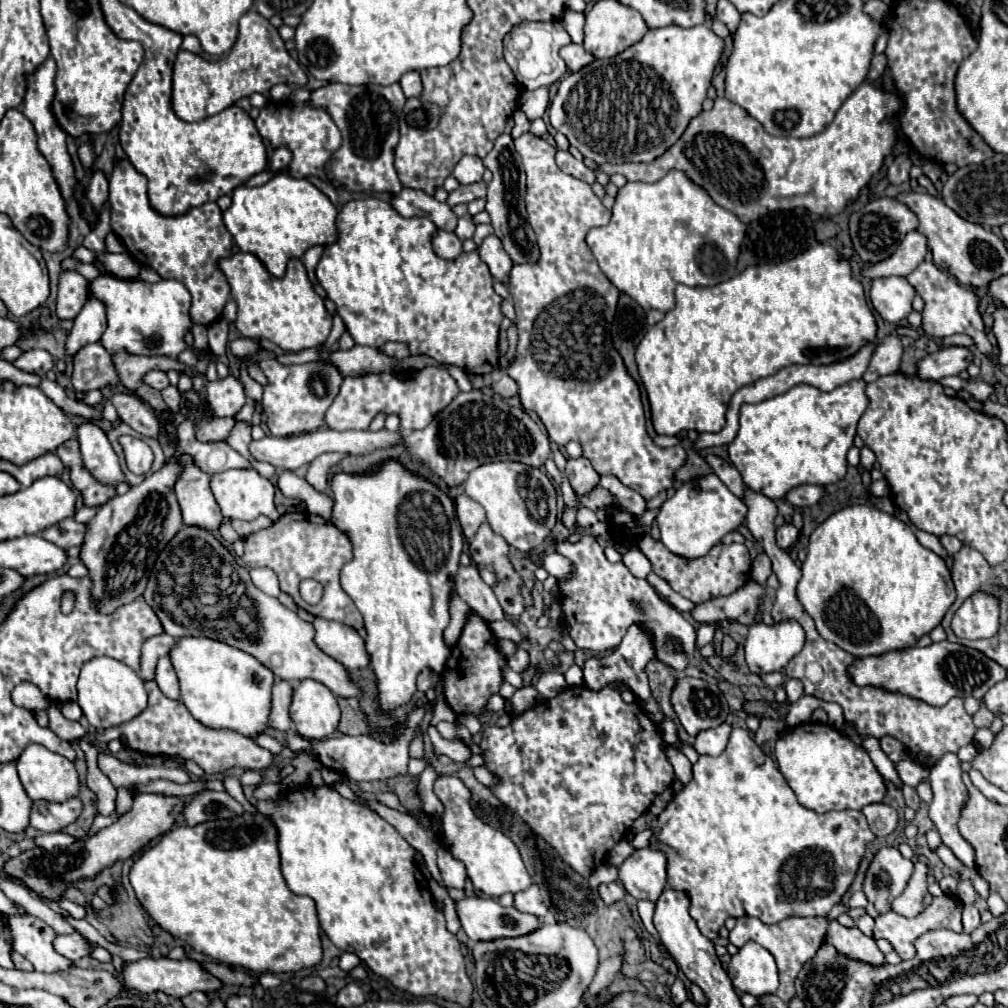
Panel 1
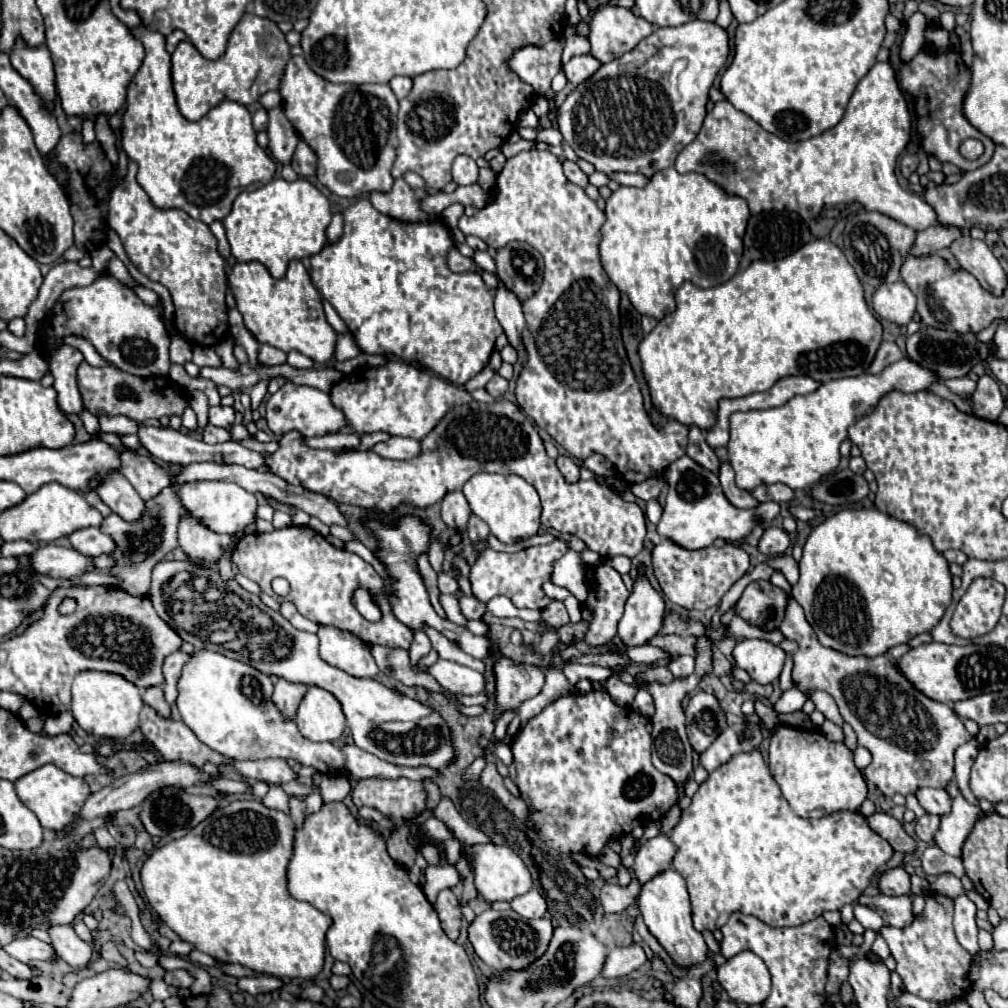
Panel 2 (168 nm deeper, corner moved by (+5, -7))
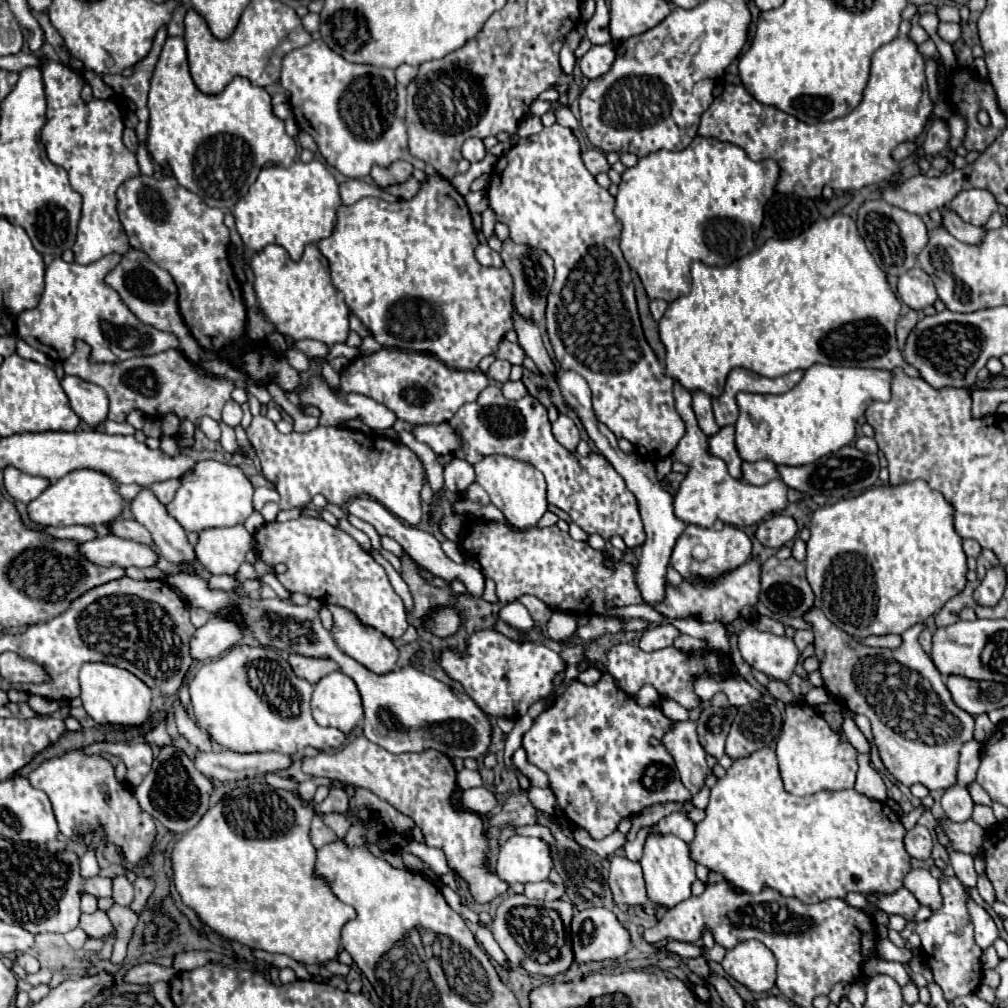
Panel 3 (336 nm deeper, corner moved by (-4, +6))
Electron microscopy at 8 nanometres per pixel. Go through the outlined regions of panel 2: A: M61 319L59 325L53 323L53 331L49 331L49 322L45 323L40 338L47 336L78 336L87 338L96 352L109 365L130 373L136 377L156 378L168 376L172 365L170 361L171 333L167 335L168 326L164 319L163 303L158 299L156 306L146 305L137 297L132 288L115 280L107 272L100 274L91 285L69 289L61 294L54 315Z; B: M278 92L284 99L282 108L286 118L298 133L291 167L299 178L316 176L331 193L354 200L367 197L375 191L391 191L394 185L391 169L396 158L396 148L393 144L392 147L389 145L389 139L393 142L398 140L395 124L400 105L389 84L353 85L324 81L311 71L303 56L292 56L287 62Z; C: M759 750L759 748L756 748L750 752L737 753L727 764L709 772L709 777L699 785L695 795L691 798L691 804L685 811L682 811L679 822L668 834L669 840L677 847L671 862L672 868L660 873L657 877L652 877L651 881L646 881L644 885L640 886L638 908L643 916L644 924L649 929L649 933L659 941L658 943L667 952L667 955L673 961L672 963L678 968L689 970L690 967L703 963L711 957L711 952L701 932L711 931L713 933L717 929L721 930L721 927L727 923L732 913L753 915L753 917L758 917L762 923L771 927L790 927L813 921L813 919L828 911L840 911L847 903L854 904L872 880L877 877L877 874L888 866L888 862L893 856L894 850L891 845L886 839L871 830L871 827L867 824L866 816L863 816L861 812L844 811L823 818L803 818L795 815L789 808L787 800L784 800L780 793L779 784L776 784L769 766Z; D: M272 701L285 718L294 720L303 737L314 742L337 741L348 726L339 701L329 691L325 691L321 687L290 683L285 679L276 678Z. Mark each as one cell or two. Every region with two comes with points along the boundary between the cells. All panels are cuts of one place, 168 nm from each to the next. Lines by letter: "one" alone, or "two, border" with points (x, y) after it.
A: one
B: two, border (298, 136), (302, 138), (315, 154), (316, 175)
C: two, border (671, 868), (680, 875), (686, 884), (691, 909), (691, 922), (700, 932)
D: two, border (308, 686), (294, 712), (293, 718)

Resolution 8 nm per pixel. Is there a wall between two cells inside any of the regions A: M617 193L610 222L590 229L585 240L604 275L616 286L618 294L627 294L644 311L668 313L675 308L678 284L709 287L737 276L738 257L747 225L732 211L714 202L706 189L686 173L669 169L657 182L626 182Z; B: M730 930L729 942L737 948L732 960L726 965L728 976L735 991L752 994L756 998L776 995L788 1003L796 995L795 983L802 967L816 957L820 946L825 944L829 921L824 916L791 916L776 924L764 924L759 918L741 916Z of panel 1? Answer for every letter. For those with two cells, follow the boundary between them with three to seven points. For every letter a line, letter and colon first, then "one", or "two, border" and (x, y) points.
A: one
B: two, border (737, 949), (752, 940), (772, 956), (778, 973), (774, 994)

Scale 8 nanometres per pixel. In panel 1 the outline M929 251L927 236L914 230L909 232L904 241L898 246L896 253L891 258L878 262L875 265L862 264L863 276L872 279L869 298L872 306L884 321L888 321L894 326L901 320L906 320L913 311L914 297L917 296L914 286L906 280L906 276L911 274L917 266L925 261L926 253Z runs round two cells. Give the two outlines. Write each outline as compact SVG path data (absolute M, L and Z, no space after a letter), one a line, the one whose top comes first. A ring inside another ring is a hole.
M914 230L904 237L904 241L901 242L896 253L892 254L891 258L878 262L875 265L863 263L863 276L869 279L888 276L906 277L925 261L928 251L927 236Z
M888 276L872 279L869 298L884 321L894 326L913 311L914 286L905 277Z

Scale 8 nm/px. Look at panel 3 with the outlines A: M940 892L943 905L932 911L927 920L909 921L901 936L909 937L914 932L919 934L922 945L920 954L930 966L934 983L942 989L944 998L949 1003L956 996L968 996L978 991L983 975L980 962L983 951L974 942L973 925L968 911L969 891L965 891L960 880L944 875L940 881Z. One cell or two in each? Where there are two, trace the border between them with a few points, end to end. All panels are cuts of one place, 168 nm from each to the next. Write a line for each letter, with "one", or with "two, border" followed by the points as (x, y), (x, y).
A: one

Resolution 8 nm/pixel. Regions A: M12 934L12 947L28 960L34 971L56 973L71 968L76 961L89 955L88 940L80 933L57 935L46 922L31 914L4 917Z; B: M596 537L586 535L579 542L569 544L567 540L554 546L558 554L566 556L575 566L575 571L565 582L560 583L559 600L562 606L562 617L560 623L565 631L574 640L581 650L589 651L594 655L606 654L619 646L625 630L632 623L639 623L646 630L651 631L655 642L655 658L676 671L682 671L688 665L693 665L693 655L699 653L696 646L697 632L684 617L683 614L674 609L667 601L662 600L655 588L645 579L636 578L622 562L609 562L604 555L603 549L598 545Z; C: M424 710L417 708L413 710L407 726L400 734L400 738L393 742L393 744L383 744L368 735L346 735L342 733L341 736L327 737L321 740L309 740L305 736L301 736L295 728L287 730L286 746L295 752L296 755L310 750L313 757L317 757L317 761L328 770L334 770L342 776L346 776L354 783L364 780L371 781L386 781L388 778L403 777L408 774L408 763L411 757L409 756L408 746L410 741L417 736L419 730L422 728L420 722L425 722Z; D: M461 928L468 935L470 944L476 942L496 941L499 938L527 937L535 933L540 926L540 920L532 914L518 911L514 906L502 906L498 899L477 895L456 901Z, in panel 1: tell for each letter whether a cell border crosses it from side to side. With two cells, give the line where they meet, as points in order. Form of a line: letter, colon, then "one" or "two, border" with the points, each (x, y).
A: two, border (56, 934), (51, 941), (52, 947), (61, 956), (74, 963)
B: one
C: one
D: one

